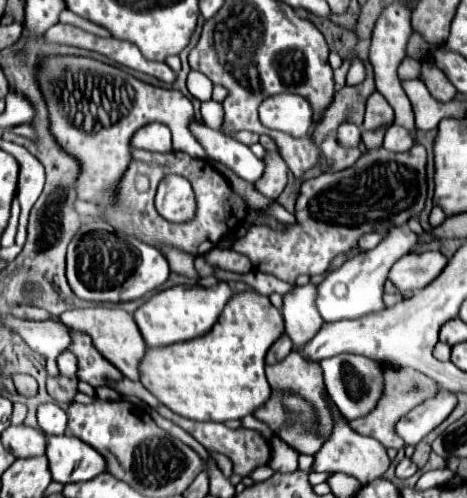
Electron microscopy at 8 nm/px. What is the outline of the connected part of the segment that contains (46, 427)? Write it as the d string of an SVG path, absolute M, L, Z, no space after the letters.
M55 403L41 405L37 409L37 421L45 435L63 435L67 429L67 413Z

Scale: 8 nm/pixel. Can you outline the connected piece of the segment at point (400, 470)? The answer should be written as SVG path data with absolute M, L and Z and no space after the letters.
M405 457L405 459L397 465L397 471L395 471L395 473L397 473L399 479L407 479L407 477L411 477L415 471L417 471L417 465L415 465L411 459Z

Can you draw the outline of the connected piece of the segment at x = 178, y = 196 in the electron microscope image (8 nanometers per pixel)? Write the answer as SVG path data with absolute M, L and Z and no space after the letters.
M167 175L165 181L161 181L155 197L155 207L161 217L173 223L193 221L193 213L197 211L195 205L195 193L187 179Z

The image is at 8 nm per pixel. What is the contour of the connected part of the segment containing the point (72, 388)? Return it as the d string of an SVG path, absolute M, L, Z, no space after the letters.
M63 375L59 377L49 377L47 379L47 393L57 401L57 403L71 403L75 393L77 393L77 381L67 379Z

